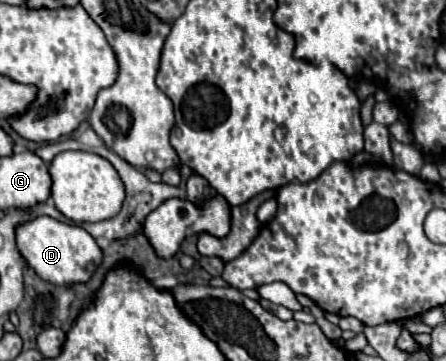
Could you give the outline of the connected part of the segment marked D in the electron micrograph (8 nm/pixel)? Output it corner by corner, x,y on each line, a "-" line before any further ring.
36,217
16,229
16,243
28,265
54,285
86,283
102,263
102,249
96,239
80,225
68,225
52,217

